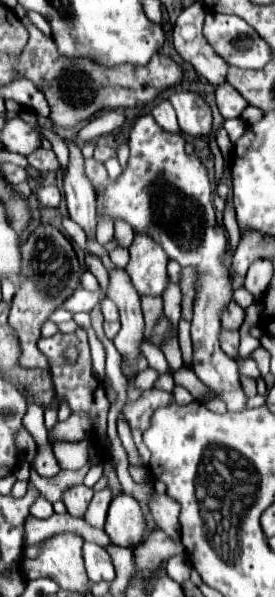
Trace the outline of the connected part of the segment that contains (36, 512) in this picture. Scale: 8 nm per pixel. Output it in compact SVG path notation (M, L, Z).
M41 496L35 504L32 504L29 513L36 518L49 518L53 514L53 506Z

